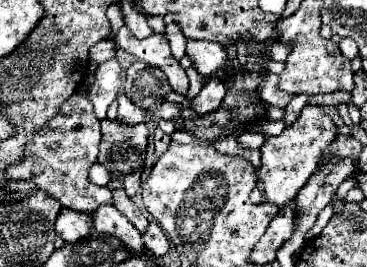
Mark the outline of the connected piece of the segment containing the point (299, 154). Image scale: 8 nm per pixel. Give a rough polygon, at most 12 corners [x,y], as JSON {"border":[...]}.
{"border":[[320,105],[262,145],[266,201],[288,205],[340,131]]}

